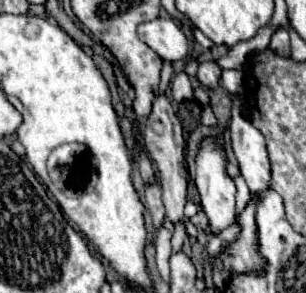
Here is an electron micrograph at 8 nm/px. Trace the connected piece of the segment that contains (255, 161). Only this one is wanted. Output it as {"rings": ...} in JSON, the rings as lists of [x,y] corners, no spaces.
{"rings":[[[240,95],[233,96],[230,120],[232,151],[240,163],[250,193],[260,193],[270,187],[270,161],[262,133],[240,113],[242,103]]]}

